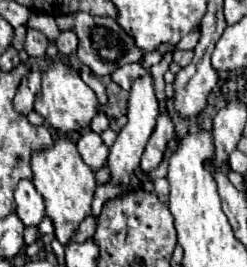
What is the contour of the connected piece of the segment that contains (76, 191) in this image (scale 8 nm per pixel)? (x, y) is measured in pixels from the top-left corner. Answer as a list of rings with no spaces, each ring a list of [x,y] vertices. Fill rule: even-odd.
[[[58,134],[50,148],[36,150],[32,154],[32,172],[32,182],[44,198],[46,214],[54,224],[56,238],[66,246],[70,244],[70,236],[76,230],[76,226],[90,214],[90,204],[96,188],[94,172],[88,170],[88,166],[84,166],[84,160],[80,158],[76,144],[66,134]]]

